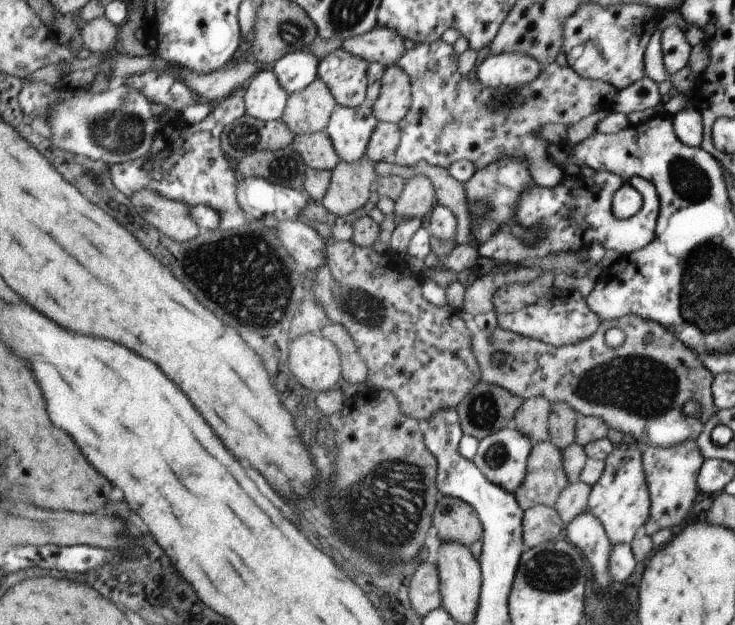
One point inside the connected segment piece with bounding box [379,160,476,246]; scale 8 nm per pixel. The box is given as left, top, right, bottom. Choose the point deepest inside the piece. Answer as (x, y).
(448, 192)

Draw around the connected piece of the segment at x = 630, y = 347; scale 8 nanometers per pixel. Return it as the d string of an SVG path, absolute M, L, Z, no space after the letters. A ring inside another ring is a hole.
M626 315L619 319L601 320L601 325L594 335L566 346L550 346L509 330L499 330L497 327L491 330L491 352L503 352L503 364L491 368L489 368L489 332L475 329L475 334L471 336L471 352L478 362L482 381L499 386L523 400L541 396L550 403L567 404L577 416L595 416L607 428L621 432L623 435L629 434L636 443L643 446L653 444L661 448L671 448L685 440L695 441L705 429L710 417L717 411L712 401L714 375L701 364L699 356L687 349L667 328L659 326L657 322L641 319L639 316ZM607 328L619 328L625 334L621 346L617 348L605 346L603 334L607 332ZM649 332L651 332L651 340L645 342L645 336ZM687 400L699 404L701 410L695 416L685 416L681 412Z

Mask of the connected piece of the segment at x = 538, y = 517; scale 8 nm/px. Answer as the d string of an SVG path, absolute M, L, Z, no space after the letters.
M535 505L522 516L522 543L525 549L547 543L561 532L561 520L553 506Z

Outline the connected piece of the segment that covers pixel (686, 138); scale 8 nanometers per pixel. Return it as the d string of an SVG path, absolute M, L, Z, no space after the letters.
M693 104L684 107L672 116L673 134L689 147L700 147L702 138L702 119L700 110Z

